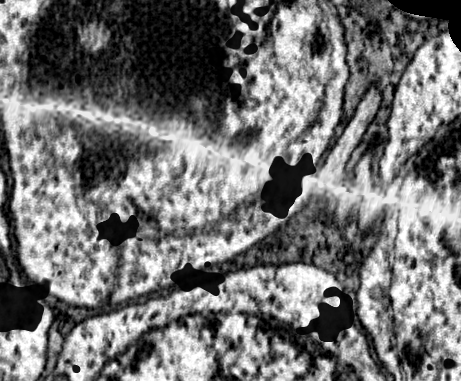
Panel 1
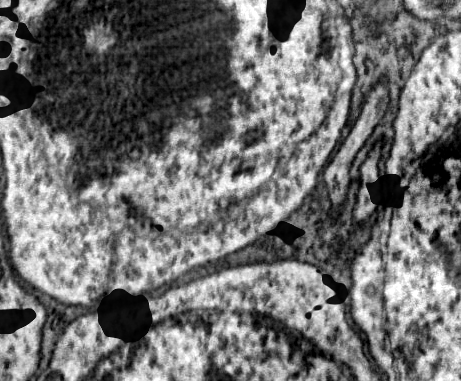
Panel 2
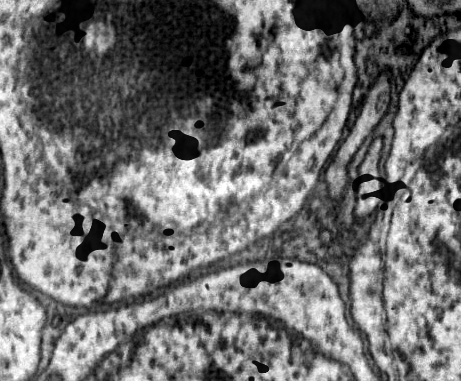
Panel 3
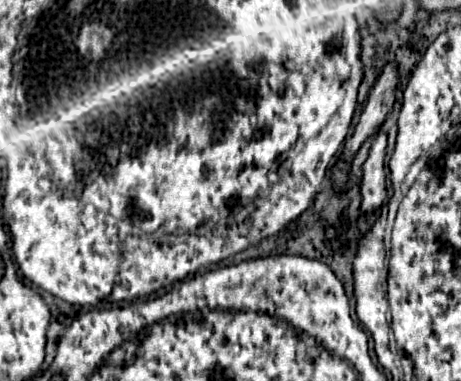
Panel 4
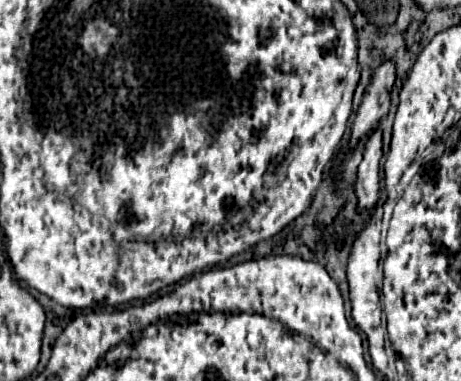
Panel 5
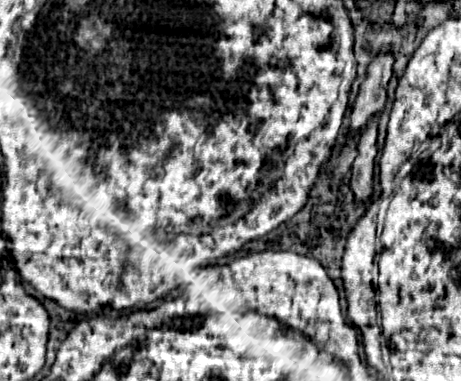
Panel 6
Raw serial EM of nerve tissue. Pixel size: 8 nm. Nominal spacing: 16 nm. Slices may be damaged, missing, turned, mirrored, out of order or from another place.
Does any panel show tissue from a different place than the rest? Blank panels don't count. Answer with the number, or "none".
none

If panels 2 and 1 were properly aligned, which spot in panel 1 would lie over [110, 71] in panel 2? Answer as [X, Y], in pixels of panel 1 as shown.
[104, 70]

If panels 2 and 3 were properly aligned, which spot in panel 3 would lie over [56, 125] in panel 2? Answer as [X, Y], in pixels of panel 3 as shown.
[56, 125]

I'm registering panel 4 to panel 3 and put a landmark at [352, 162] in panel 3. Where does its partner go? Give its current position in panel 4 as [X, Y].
[357, 160]

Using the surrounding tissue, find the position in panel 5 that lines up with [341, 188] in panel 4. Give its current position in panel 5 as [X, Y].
[336, 190]

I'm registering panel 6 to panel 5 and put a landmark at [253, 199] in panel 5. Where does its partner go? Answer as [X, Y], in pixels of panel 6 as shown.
[248, 195]

